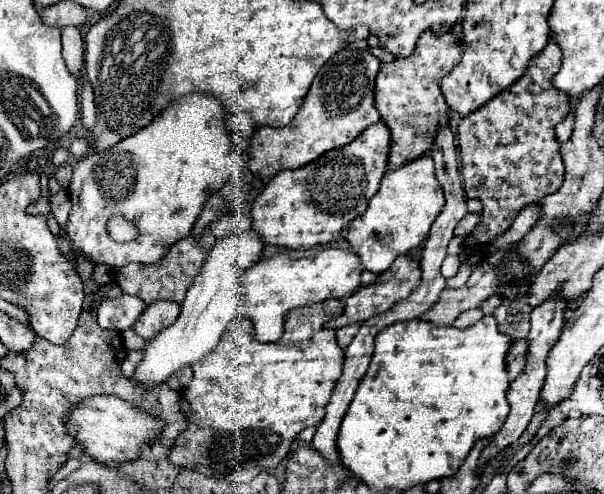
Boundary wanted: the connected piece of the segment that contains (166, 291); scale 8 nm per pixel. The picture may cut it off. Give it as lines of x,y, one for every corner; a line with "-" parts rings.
205,229
205,233
201,235
199,241
195,241
189,235
189,237
181,239
179,243
175,243
169,249
169,253
165,255
165,259
161,259
161,263
155,263
153,267
141,267
139,263
133,263
133,265
125,265
125,267
117,269
115,281
123,293
140,297
147,305
156,300
182,303
187,289
193,285
193,279
201,273
201,267
213,245
215,245
215,237
209,229

